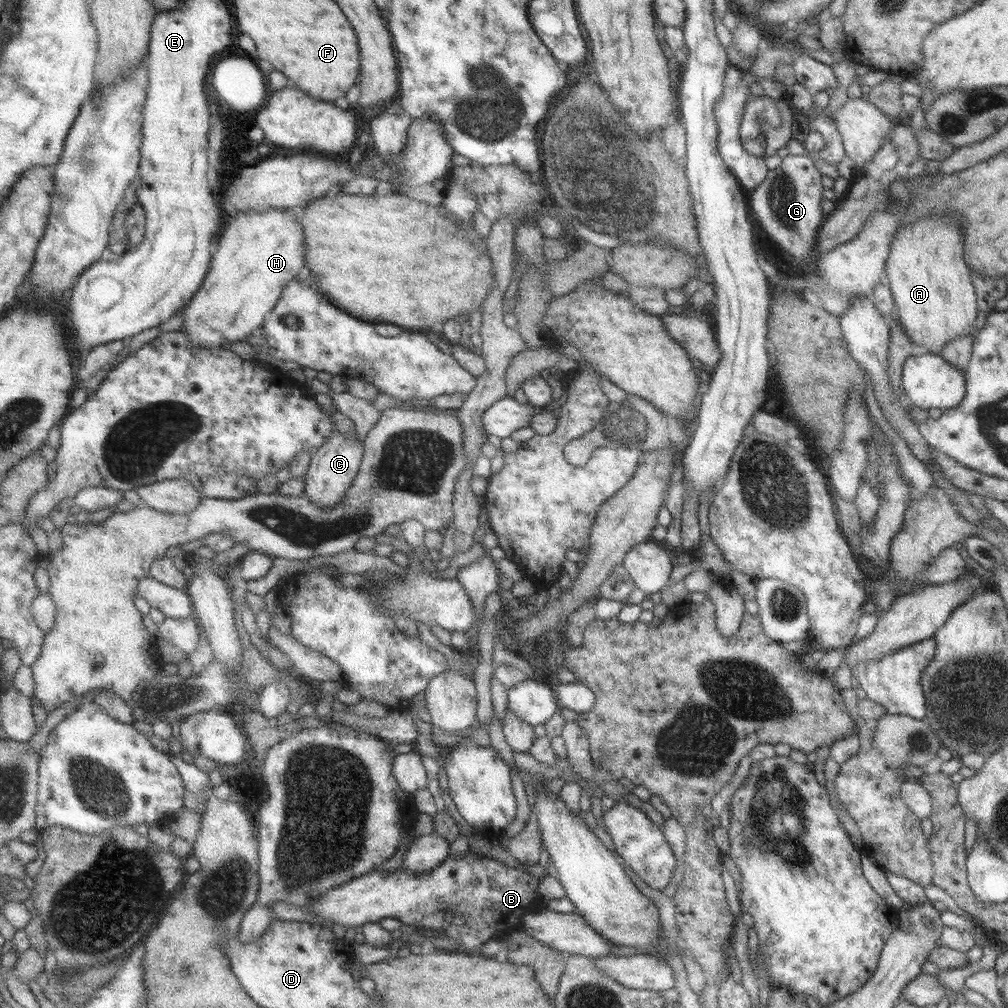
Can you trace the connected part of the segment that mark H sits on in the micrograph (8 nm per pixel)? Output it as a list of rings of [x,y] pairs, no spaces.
[[[274,208],[274,210],[266,211],[248,211],[245,213],[240,213],[235,219],[228,220],[226,228],[222,231],[222,236],[219,239],[219,249],[215,252],[215,257],[213,258],[213,269],[210,271],[209,277],[206,279],[205,285],[202,290],[198,292],[197,296],[193,298],[193,301],[184,308],[184,312],[187,314],[187,325],[185,330],[190,334],[191,339],[195,345],[200,345],[201,347],[225,347],[226,349],[231,349],[231,344],[238,341],[246,341],[252,334],[258,334],[263,332],[264,326],[267,323],[267,318],[269,314],[278,306],[281,301],[283,294],[287,290],[287,286],[290,282],[296,280],[298,274],[302,274],[302,270],[308,266],[308,250],[306,242],[306,230],[305,226],[302,226],[302,221],[296,218],[294,214],[290,216],[290,210],[282,210],[282,208]]]

